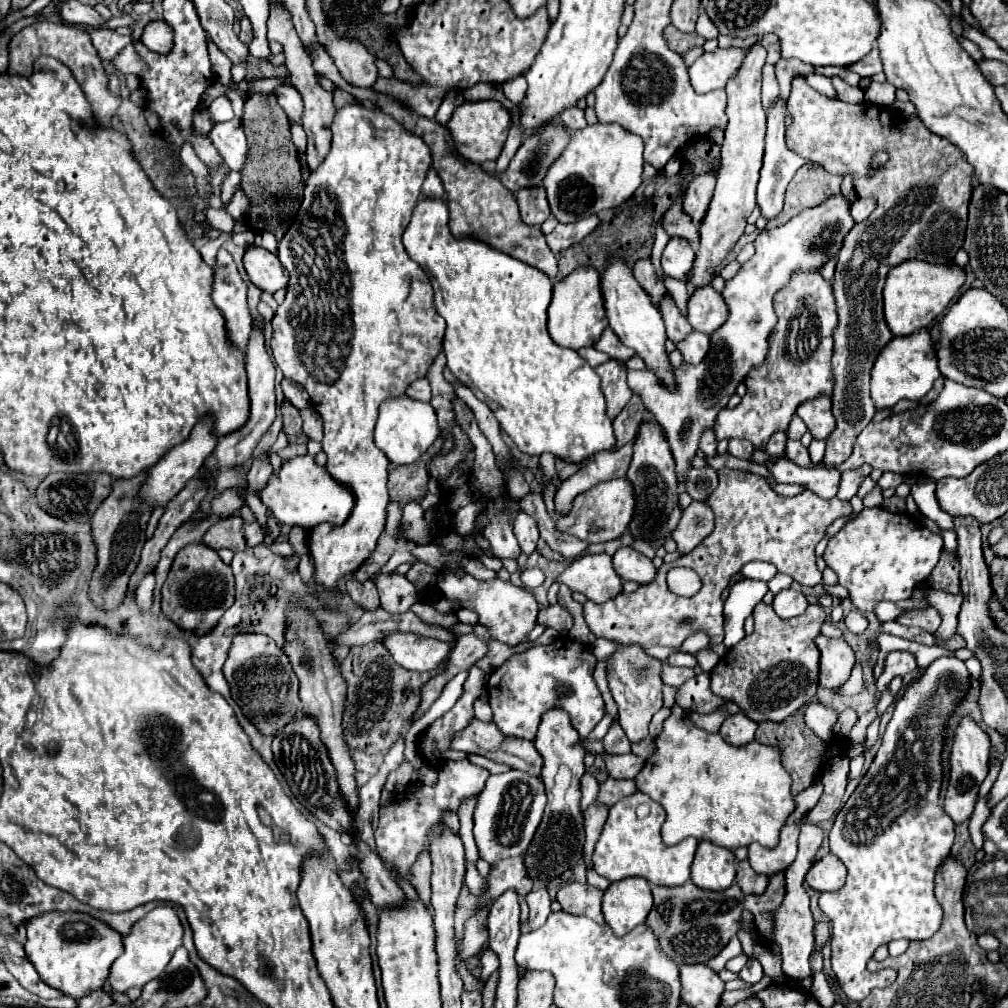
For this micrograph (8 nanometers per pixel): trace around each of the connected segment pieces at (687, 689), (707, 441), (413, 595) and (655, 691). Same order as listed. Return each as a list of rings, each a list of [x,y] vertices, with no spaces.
[[[702,672],[690,678],[684,686],[680,686],[676,694],[676,704],[686,712],[700,712],[710,714],[724,706],[728,700],[722,696],[714,696],[710,690],[710,674]]]
[[[712,428],[704,430],[704,434],[702,434],[702,438],[700,438],[700,450],[702,450],[708,458],[716,458],[716,456],[718,456],[716,444],[718,444],[718,440],[716,440],[716,436],[714,436],[714,430],[712,430]]]
[[[382,574],[376,578],[380,592],[380,608],[392,614],[402,614],[420,600],[420,590],[402,574]]]
[[[620,644],[608,658],[606,680],[614,702],[618,704],[618,716],[622,716],[620,724],[628,740],[632,744],[644,740],[652,716],[662,708],[662,660],[648,656],[640,644]]]

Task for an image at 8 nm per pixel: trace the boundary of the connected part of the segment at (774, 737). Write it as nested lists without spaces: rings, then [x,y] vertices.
[[[790,716],[788,720],[784,720],[782,724],[778,722],[760,722],[758,730],[756,730],[756,740],[762,744],[776,744],[782,748],[782,766],[788,770],[788,774],[792,776],[792,794],[796,796],[798,792],[806,790],[812,782],[814,782],[814,774],[818,770],[824,770],[824,766],[828,764],[828,760],[834,754],[834,746],[824,744],[804,722],[802,716]]]

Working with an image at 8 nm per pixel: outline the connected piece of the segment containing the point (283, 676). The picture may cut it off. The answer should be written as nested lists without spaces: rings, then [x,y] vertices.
[[[238,634],[232,640],[228,660],[224,664],[224,676],[230,684],[234,702],[242,708],[262,734],[278,734],[300,710],[298,678],[292,670],[288,656],[264,634]]]

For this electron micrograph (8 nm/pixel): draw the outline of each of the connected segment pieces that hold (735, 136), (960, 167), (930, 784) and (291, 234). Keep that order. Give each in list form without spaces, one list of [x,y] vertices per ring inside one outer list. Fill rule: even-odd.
[[[760,44],[752,46],[738,74],[726,84],[726,94],[728,94],[726,138],[722,144],[716,190],[706,210],[706,216],[702,218],[700,246],[696,250],[694,268],[686,280],[688,294],[694,294],[698,288],[706,288],[712,284],[726,256],[732,252],[734,244],[744,234],[746,220],[756,206],[756,186],[758,186],[760,168],[762,168],[764,134],[766,134],[766,114],[760,104],[760,80],[762,80],[764,62],[766,62],[766,50]]]
[[[796,76],[792,80],[792,92],[790,92],[790,98],[788,98],[788,110],[794,118],[792,126],[788,128],[788,148],[794,150],[796,154],[812,160],[812,162],[818,162],[822,164],[822,168],[826,168],[826,172],[834,174],[834,176],[848,176],[852,174],[854,176],[854,190],[860,198],[876,198],[876,208],[874,212],[868,216],[868,220],[860,222],[860,224],[854,224],[854,228],[850,230],[850,234],[846,234],[846,240],[842,242],[842,248],[836,256],[836,276],[834,276],[834,296],[836,296],[836,306],[838,306],[838,328],[834,332],[834,356],[832,356],[832,372],[834,372],[834,380],[836,380],[836,386],[834,386],[834,394],[832,394],[832,412],[834,412],[834,418],[836,418],[836,430],[828,436],[826,440],[826,454],[824,454],[824,460],[822,464],[826,466],[838,466],[842,464],[850,454],[852,454],[852,448],[854,448],[854,442],[858,438],[858,434],[868,426],[868,422],[872,420],[872,416],[876,414],[876,406],[874,402],[870,400],[870,390],[868,390],[868,382],[870,382],[870,368],[878,356],[878,352],[882,350],[882,346],[892,338],[892,332],[888,330],[886,326],[886,320],[884,320],[884,314],[882,314],[882,288],[884,288],[884,278],[888,274],[890,268],[910,260],[910,258],[918,258],[918,260],[926,260],[926,262],[934,262],[934,264],[950,264],[954,254],[958,252],[958,248],[962,246],[964,242],[964,230],[966,230],[966,218],[968,218],[968,200],[970,200],[970,192],[972,192],[972,168],[966,160],[966,154],[960,152],[954,144],[950,144],[946,138],[940,138],[932,132],[928,132],[922,122],[918,118],[910,118],[910,120],[902,120],[902,128],[898,130],[896,126],[896,114],[890,110],[890,108],[884,108],[880,104],[872,104],[868,100],[860,102],[860,104],[848,104],[844,100],[836,100],[836,98],[828,98],[820,92],[816,92],[814,88],[810,88],[800,76]],[[885,149],[886,152],[890,152],[890,160],[882,166],[882,168],[876,168],[872,170],[872,160],[876,151]]]
[[[952,656],[938,658],[928,666],[924,676],[914,682],[896,704],[894,716],[884,732],[872,766],[836,814],[830,830],[830,852],[844,862],[848,868],[848,878],[838,892],[822,892],[818,904],[832,922],[832,970],[842,992],[854,1002],[862,1002],[872,988],[886,988],[897,978],[894,969],[886,968],[875,973],[866,970],[866,962],[880,944],[888,944],[896,938],[928,940],[942,924],[944,912],[934,896],[934,878],[942,862],[950,856],[950,848],[954,844],[954,822],[944,814],[942,806],[938,806],[938,790],[942,780],[940,752],[944,744],[944,722],[950,718],[966,690],[968,670],[962,660]]]
[[[344,106],[344,108],[340,108],[336,112],[334,124],[332,124],[332,134],[334,134],[332,148],[328,152],[326,160],[316,170],[310,172],[310,176],[308,176],[308,180],[304,184],[304,198],[302,198],[302,204],[298,208],[298,214],[296,214],[292,226],[286,230],[284,238],[278,244],[276,254],[278,254],[280,262],[284,264],[284,268],[290,272],[290,282],[288,282],[286,300],[278,306],[278,310],[276,310],[274,318],[272,318],[274,334],[272,334],[270,348],[272,348],[274,360],[276,360],[276,366],[284,372],[284,378],[288,378],[292,382],[298,382],[298,384],[302,384],[306,388],[306,392],[310,394],[310,402],[312,402],[314,410],[324,420],[322,450],[328,454],[326,470],[336,480],[340,480],[342,484],[350,486],[354,496],[356,496],[356,506],[354,506],[350,518],[342,526],[320,524],[320,526],[310,530],[310,540],[308,540],[308,550],[310,550],[310,556],[312,556],[312,562],[314,562],[314,580],[316,580],[316,584],[326,588],[330,594],[338,594],[340,592],[338,590],[338,580],[342,580],[344,576],[350,576],[352,572],[356,572],[370,558],[370,554],[376,548],[376,540],[380,538],[380,534],[384,530],[384,522],[386,522],[386,506],[390,502],[388,488],[386,488],[386,482],[388,482],[388,458],[376,448],[376,444],[372,440],[374,438],[372,436],[374,434],[374,424],[376,424],[376,418],[378,418],[378,406],[388,396],[404,394],[412,380],[426,376],[426,370],[432,364],[434,356],[442,350],[442,338],[444,338],[446,324],[444,324],[442,316],[438,316],[438,312],[434,308],[434,290],[432,290],[432,284],[430,284],[428,276],[424,274],[424,270],[414,260],[410,260],[410,256],[406,254],[404,244],[402,244],[402,232],[410,222],[410,216],[412,216],[412,212],[414,212],[414,208],[418,204],[418,198],[420,198],[420,186],[424,184],[424,180],[428,176],[428,170],[432,166],[430,148],[418,136],[406,132],[392,116],[388,116],[388,114],[380,112],[380,110],[368,110],[364,106]]]

